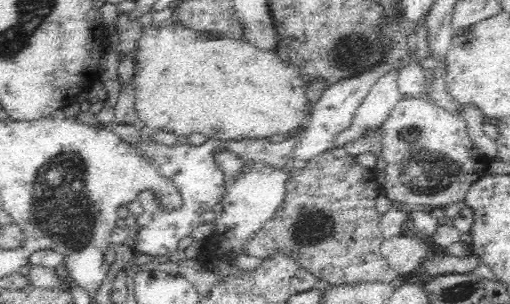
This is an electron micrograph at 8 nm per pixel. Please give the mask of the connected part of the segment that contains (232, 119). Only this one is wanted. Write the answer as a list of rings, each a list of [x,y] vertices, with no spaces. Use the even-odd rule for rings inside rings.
[[[145,16],[141,20],[142,31],[136,38],[136,43],[130,50],[134,60],[135,72],[133,73],[130,84],[134,88],[134,107],[137,116],[143,122],[144,126],[155,132],[167,132],[173,134],[177,139],[182,140],[191,136],[191,134],[203,134],[205,138],[214,138],[223,142],[241,142],[241,140],[249,140],[253,138],[269,139],[274,135],[291,135],[297,130],[305,128],[308,125],[311,104],[308,104],[305,93],[307,85],[302,81],[301,73],[298,70],[283,62],[277,53],[273,51],[263,50],[245,42],[243,38],[221,38],[212,36],[207,31],[195,30],[193,27],[185,27],[181,21],[173,18],[162,24],[155,24],[150,16]]]

